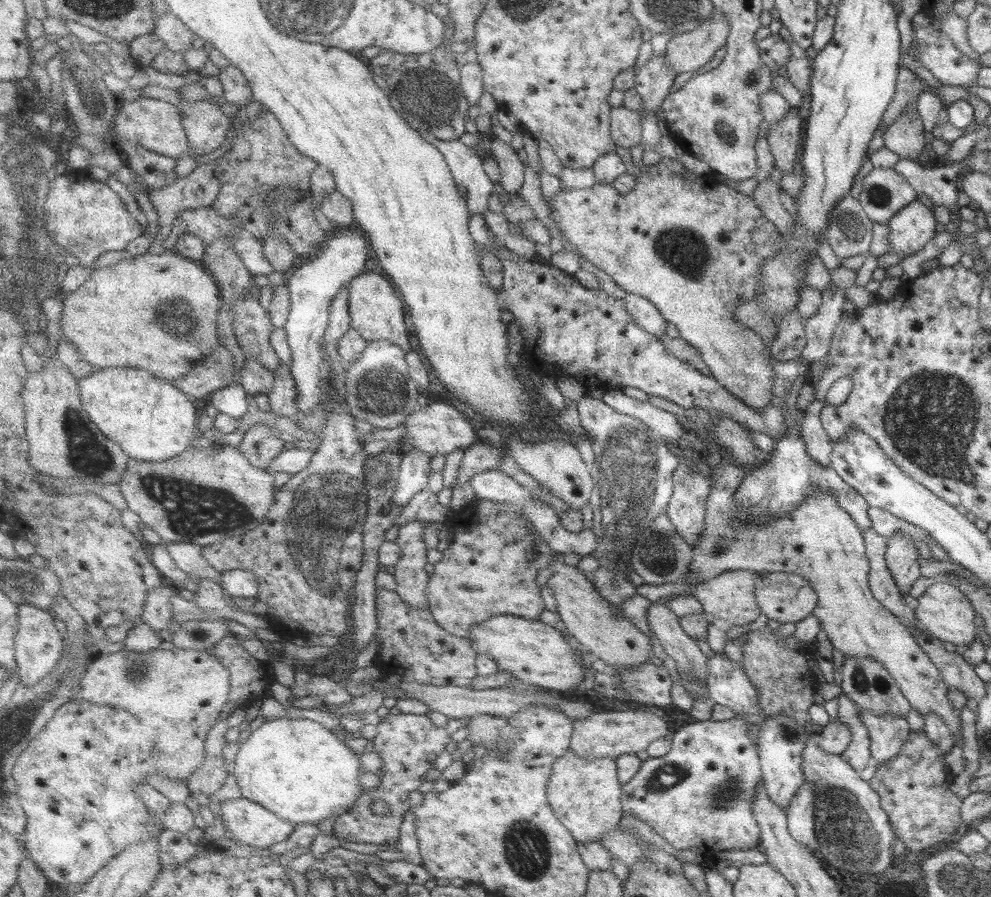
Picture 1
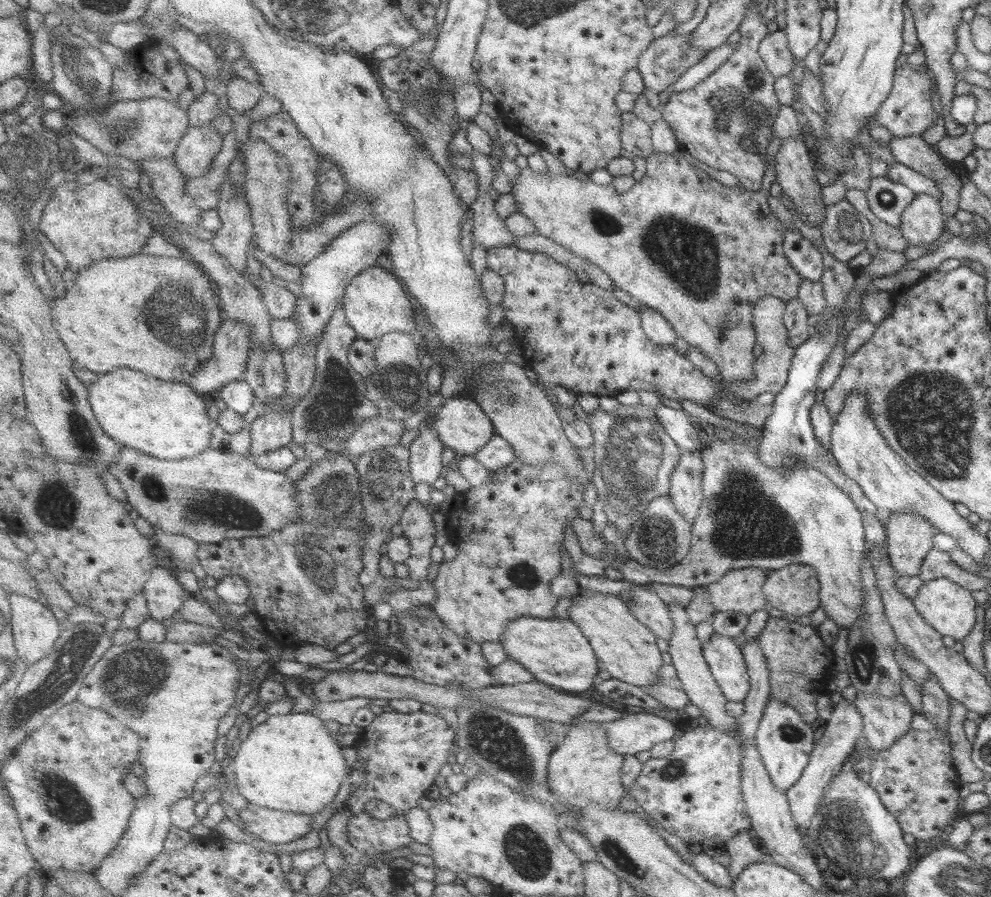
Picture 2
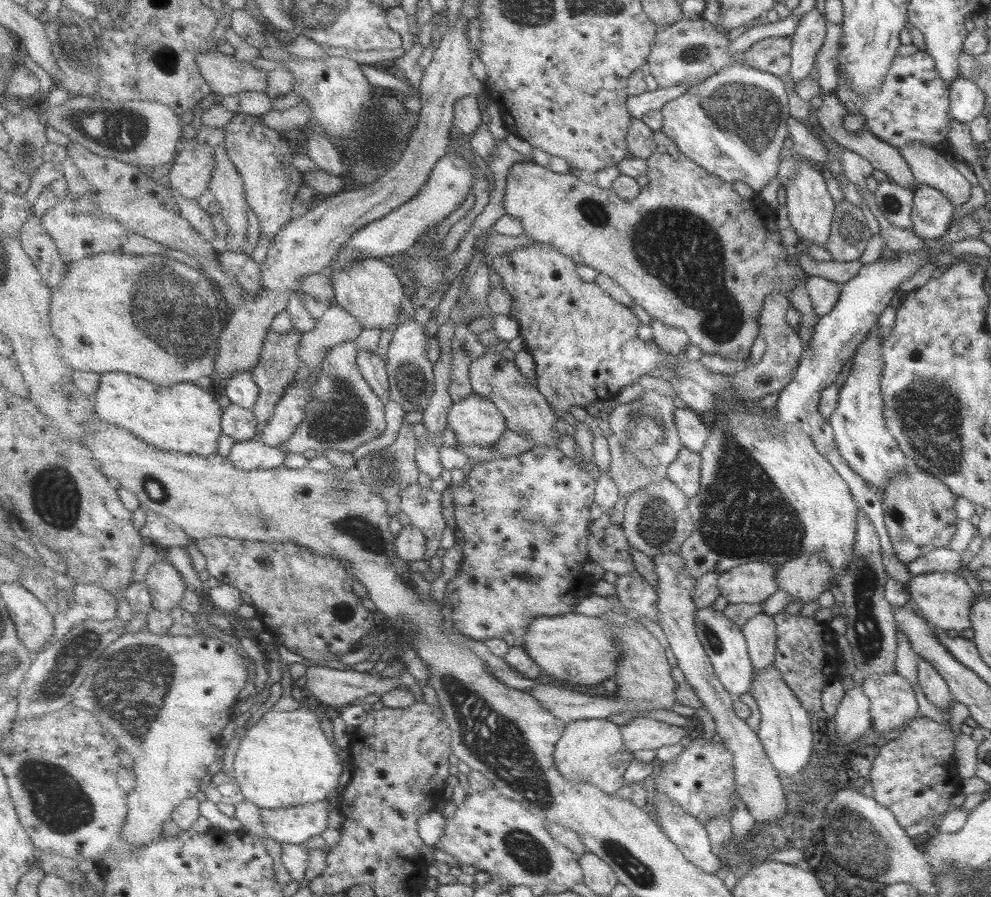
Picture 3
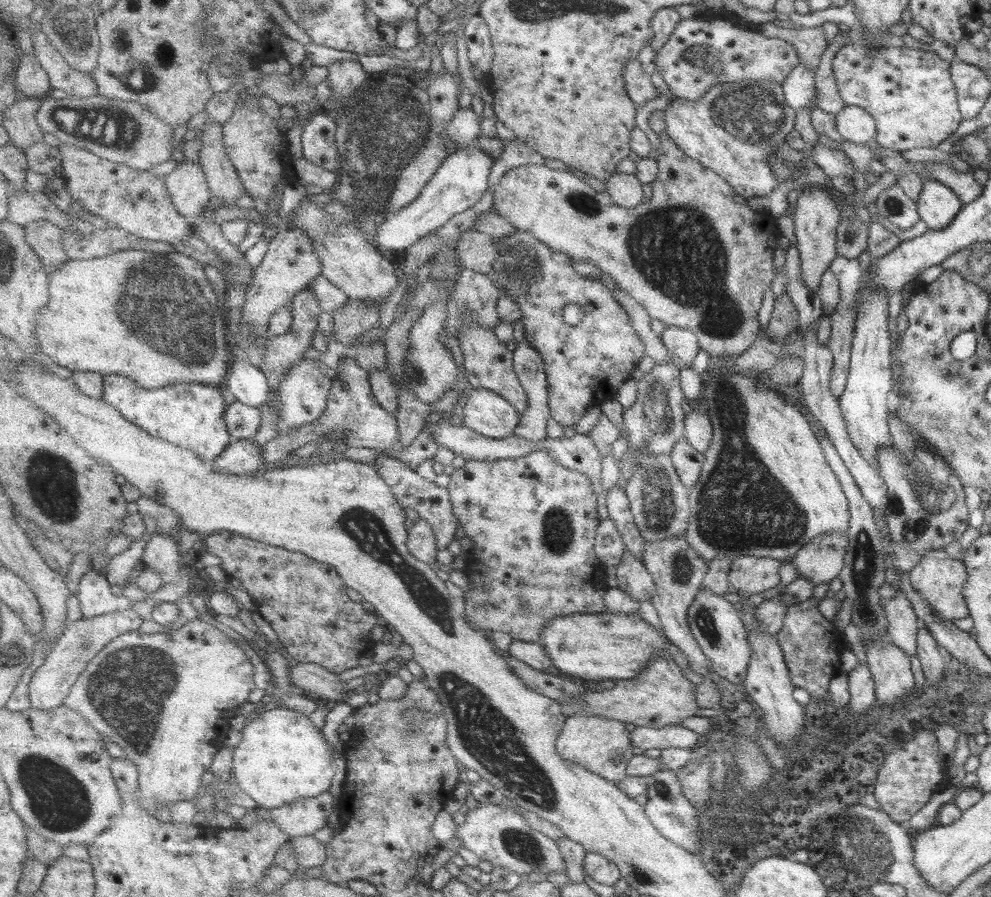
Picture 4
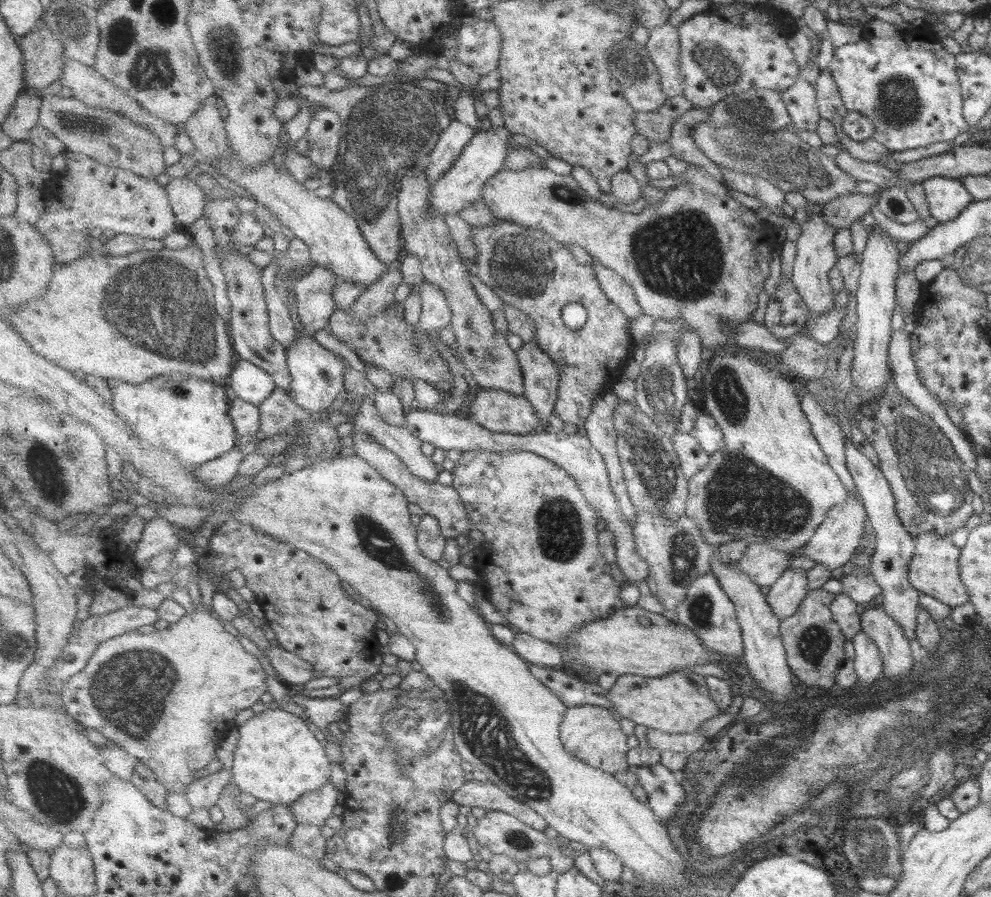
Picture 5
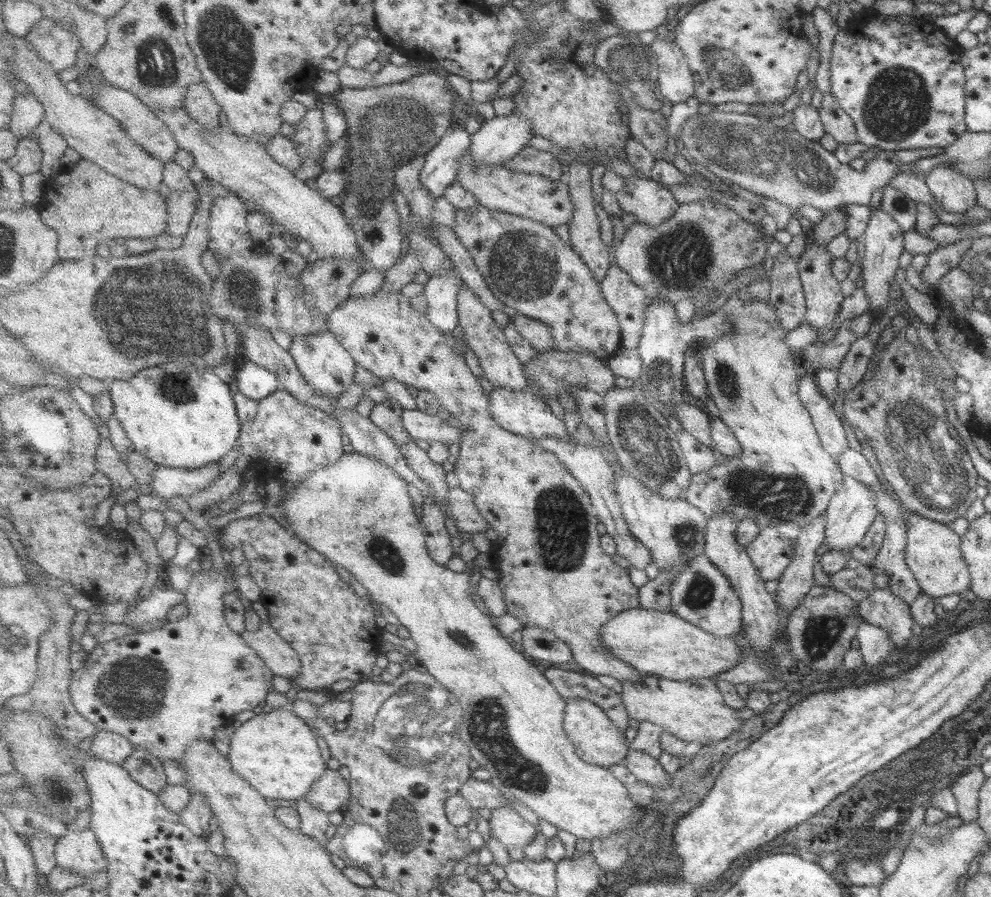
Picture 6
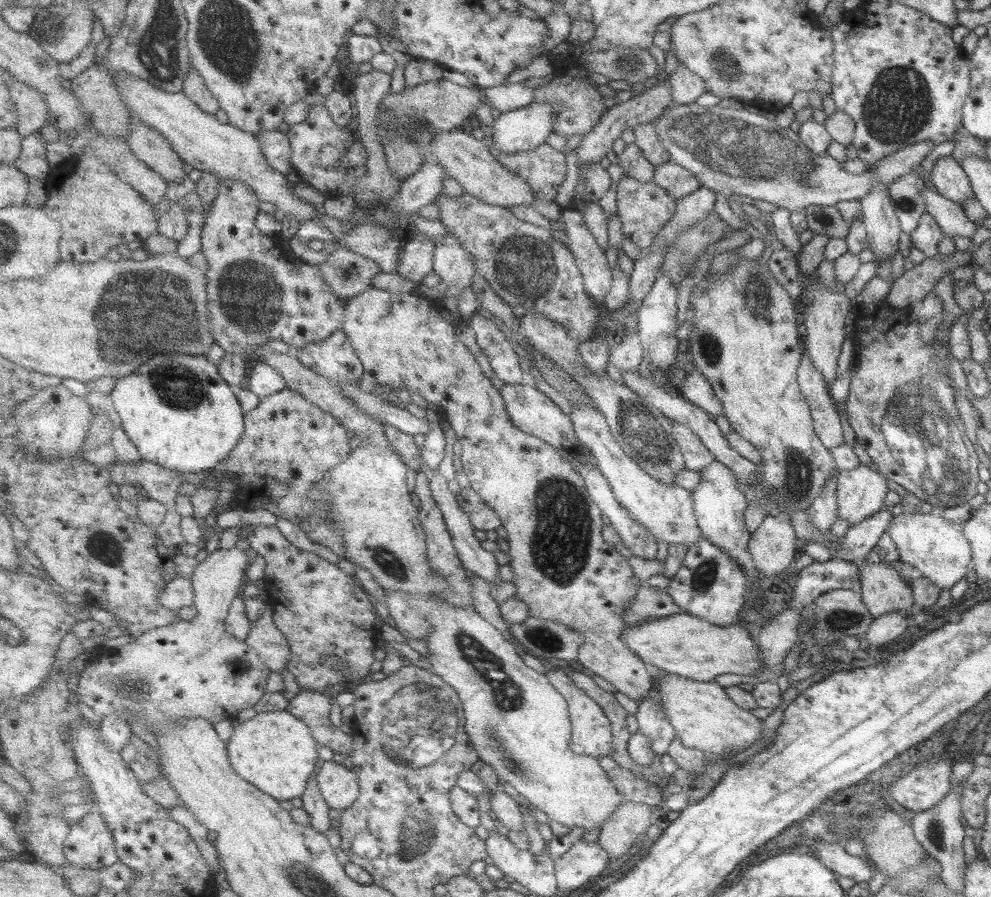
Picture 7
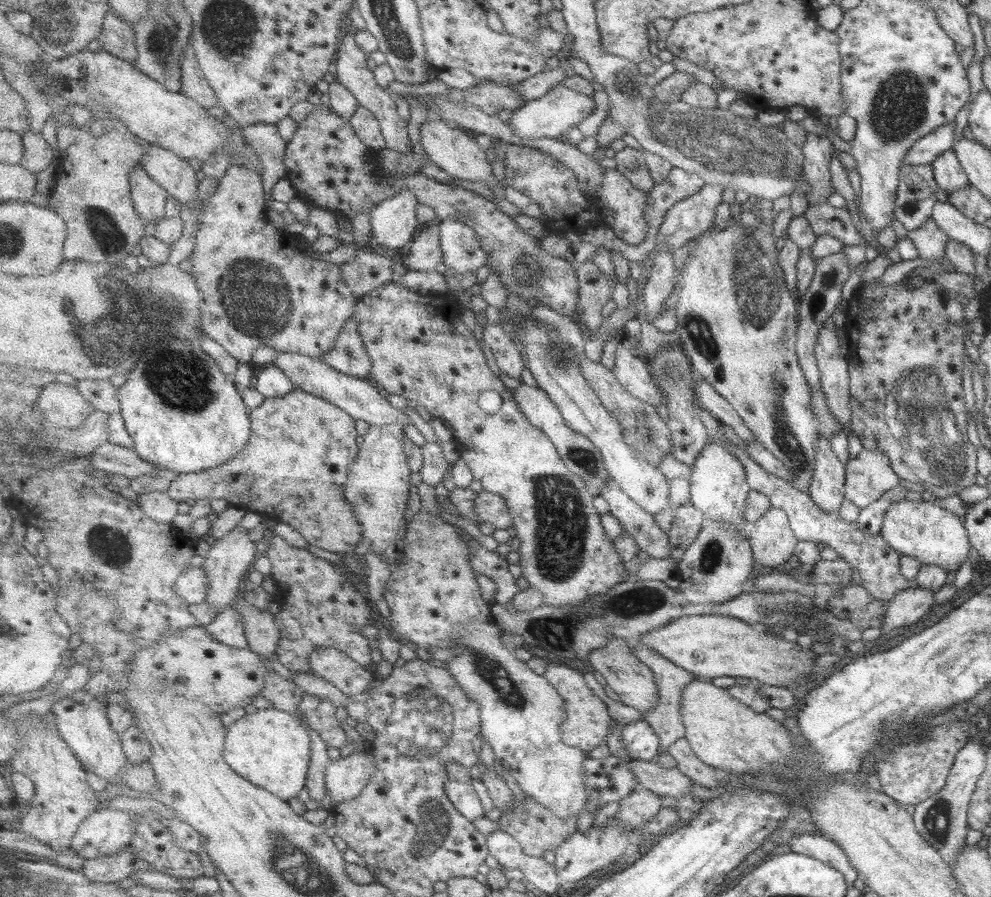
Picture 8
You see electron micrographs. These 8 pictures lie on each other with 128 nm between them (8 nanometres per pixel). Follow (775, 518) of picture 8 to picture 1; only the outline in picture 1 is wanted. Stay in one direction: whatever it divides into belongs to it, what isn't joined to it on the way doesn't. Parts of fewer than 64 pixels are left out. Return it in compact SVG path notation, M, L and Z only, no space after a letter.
M746 570L727 571L720 573L719 577L697 584L694 588L695 598L699 608L709 618L728 620L735 626L746 625L754 622L761 614L759 604L755 598L755 586L758 584L759 575L756 572Z

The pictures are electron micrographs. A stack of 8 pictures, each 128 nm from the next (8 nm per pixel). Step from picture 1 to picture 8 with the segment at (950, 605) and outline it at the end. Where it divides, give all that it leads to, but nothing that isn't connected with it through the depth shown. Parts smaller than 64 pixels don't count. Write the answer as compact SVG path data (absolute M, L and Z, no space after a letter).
M926 498L892 502L885 510L881 536L900 556L916 558L922 566L934 566L947 573L960 569L972 550L962 519Z

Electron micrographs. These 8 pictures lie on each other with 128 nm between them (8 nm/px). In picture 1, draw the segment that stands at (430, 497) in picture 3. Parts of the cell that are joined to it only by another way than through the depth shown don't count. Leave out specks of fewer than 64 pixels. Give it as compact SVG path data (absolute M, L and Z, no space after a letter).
M420 520L405 525L396 541L402 548L403 558L395 567L393 576L398 584L397 592L412 608L431 612L428 590L431 574L426 572L428 546L425 542L426 525Z

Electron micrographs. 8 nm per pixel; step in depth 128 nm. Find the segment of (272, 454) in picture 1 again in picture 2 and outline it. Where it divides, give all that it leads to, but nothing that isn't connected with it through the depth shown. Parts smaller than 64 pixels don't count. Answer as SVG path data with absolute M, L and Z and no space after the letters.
M287 408L286 413L275 412L273 409L267 415L262 417L258 417L252 426L252 452L256 454L256 456L262 456L264 453L268 452L276 452L276 450L280 450L283 448L288 448L290 444L292 444L292 440L295 440L295 436L293 433L294 424L292 419L294 416L292 414L292 409Z

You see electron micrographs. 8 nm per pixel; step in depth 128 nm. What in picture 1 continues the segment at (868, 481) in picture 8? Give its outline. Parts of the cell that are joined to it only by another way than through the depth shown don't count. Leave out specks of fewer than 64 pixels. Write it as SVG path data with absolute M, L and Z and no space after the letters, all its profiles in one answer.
M771 572L758 580L755 598L762 614L780 624L800 622L816 608L817 595L798 574Z

